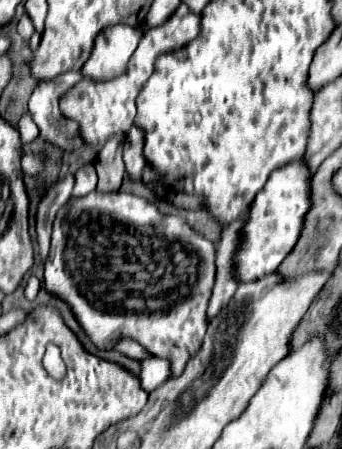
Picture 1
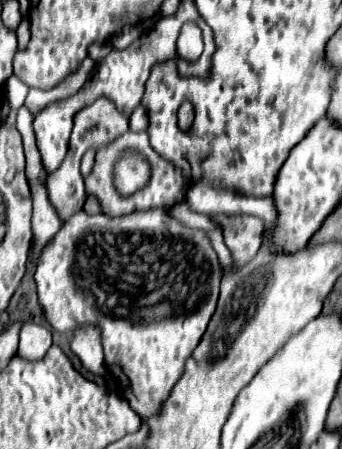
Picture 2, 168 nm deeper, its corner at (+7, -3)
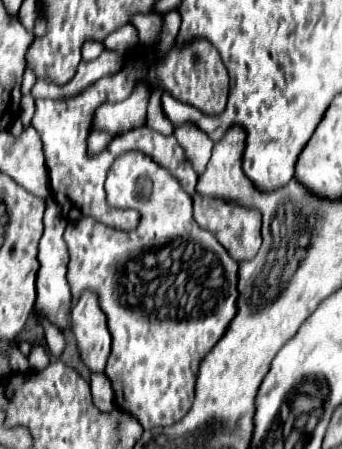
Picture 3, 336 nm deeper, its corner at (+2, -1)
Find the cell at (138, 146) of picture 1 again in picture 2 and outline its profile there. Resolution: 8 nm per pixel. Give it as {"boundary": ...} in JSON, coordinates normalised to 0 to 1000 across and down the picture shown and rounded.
{"boundary":[[[398,238],[380,256],[380,292],[421,292],[421,283],[433,283],[433,261],[421,238]]]}

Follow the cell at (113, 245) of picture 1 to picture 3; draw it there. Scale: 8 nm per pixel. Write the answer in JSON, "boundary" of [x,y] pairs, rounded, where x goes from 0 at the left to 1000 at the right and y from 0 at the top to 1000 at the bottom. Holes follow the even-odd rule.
{"boundary":[[[360,341],[325,367],[307,403],[307,430],[330,461],[383,461],[406,470],[409,497],[389,514],[360,519],[348,510],[325,510],[289,492],[272,492],[266,483],[202,497],[190,510],[190,537],[208,572],[196,626],[208,635],[219,670],[231,653],[260,644],[289,661],[289,679],[313,702],[330,777],[307,817],[307,835],[325,849],[342,906],[383,920],[418,955],[488,951],[529,938],[553,920],[564,902],[582,813],[594,795],[658,746],[675,710],[693,697],[699,586],[675,577],[675,568],[646,550],[623,519],[588,510],[564,492],[558,439],[541,430],[523,403],[471,367],[436,359],[436,350],[424,350],[418,341]],[[468,445],[482,445],[482,454]],[[377,581],[395,581],[389,608],[365,604]],[[401,590],[412,590],[418,608],[401,608]]]}

